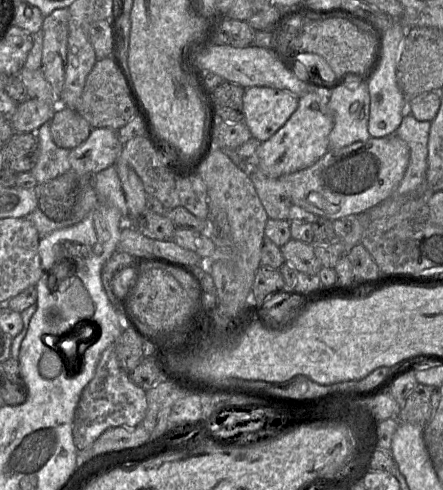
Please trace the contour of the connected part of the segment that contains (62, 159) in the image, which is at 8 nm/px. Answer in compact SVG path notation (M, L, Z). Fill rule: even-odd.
M50 122L44 123L36 131L39 155L31 172L38 184L45 183L71 169L69 152L71 149L58 147L51 135Z

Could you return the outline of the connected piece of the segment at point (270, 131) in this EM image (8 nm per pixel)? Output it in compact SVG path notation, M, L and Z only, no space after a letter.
M269 87L244 88L244 123L252 138L264 142L272 137L298 107L299 97Z

